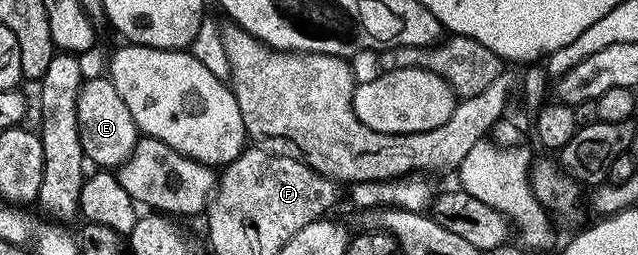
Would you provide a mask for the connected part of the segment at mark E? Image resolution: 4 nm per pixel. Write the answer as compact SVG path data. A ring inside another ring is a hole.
M106 75L94 77L91 81L90 78L83 80L78 98L78 126L82 132L82 151L87 162L94 167L117 167L125 163L140 136L137 123L128 107L124 107L124 99L120 99L116 87Z

